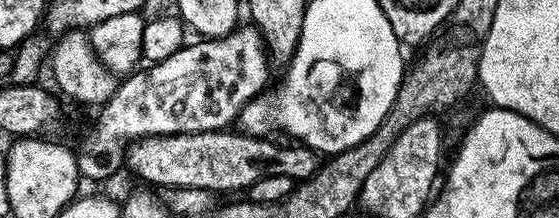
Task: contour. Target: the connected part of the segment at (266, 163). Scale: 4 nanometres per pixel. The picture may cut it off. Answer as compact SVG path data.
M240 130L232 131L141 136L128 146L127 171L132 171L140 182L157 189L193 188L217 194L240 194L262 178L285 176L294 182L308 180L322 163L316 149L306 144L296 142L291 145L293 148L279 148L272 138L249 136Z

